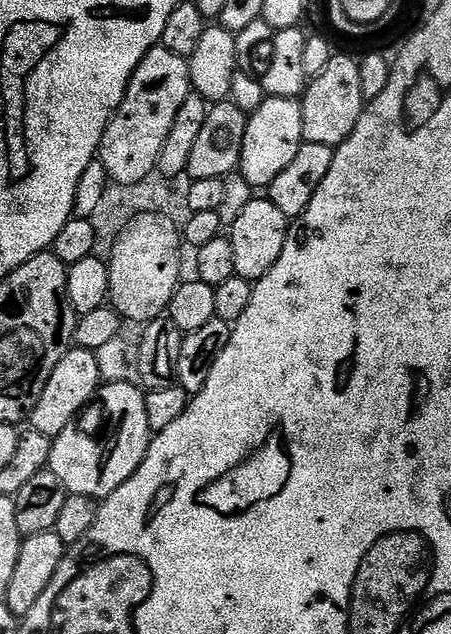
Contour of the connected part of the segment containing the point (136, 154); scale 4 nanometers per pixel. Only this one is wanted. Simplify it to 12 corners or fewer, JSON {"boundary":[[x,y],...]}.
{"boundary":[[187,57],[142,59],[102,139],[114,184],[156,172]]}

